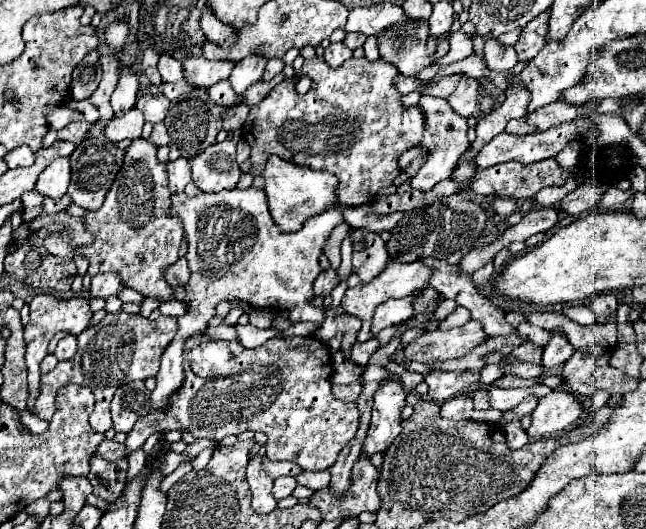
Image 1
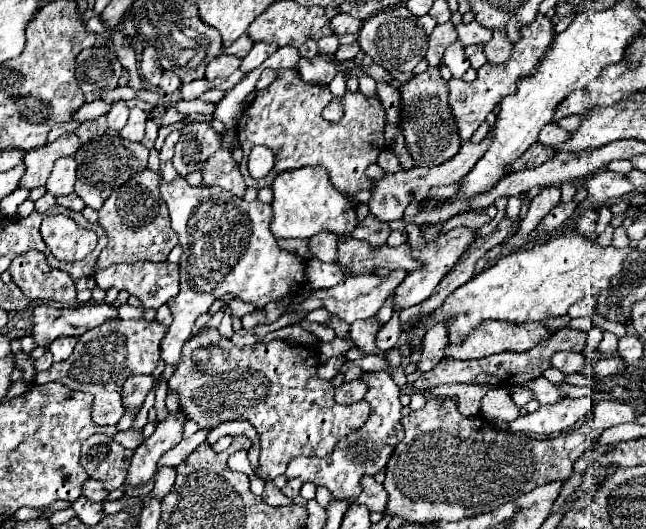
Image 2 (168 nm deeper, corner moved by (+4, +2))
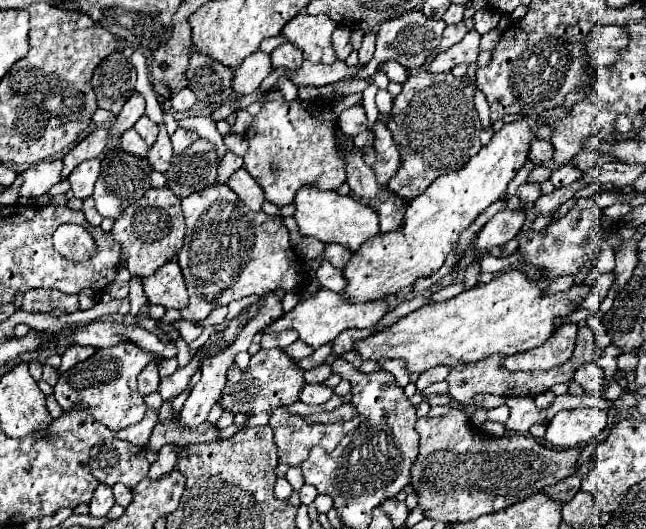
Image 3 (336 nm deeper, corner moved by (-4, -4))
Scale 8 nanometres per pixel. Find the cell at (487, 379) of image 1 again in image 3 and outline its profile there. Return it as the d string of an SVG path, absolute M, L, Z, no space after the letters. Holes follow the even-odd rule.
M599 409L559 411L547 425L545 439L561 449L581 447L597 437L607 425L607 415Z

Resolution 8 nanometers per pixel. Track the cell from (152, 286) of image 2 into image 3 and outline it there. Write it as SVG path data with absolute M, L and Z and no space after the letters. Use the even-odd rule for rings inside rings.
M169 261L167 265L159 267L151 277L145 277L143 287L147 299L155 305L163 305L167 309L183 309L189 305L183 273L179 269L179 263L175 261Z

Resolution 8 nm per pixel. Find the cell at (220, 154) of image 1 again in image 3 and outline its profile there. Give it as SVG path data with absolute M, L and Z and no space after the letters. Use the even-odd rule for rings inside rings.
M241 167L237 173L233 173L227 179L227 185L237 193L237 197L253 211L261 211L261 205L265 203L265 193L261 185Z

